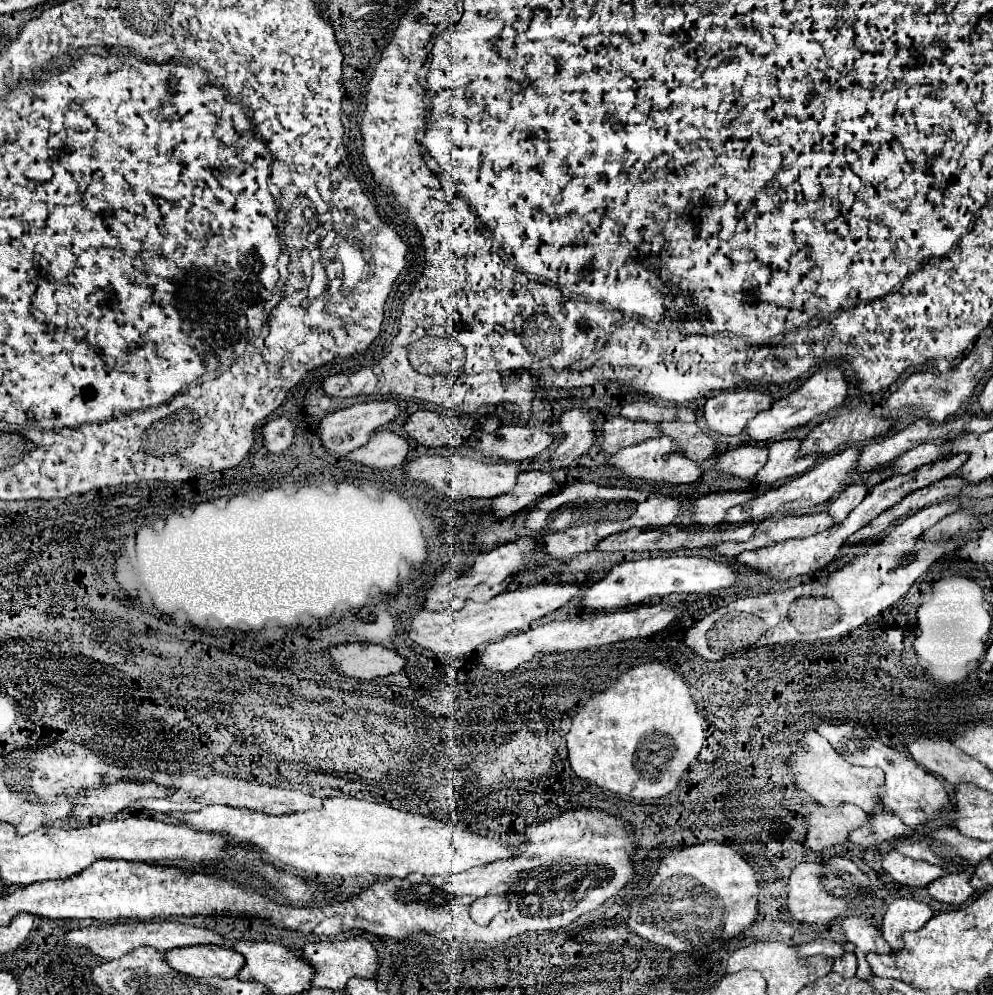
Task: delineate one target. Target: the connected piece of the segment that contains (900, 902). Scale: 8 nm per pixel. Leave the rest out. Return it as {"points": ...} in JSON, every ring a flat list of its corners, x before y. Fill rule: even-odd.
{"points":[[895,899,883,917,883,939,891,945,893,951,901,951,903,933,921,929,931,917,933,911,925,903,917,899]]}

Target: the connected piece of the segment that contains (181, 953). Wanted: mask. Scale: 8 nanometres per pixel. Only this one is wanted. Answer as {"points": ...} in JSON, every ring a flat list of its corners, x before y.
{"points":[[181,947,167,951,167,961,173,969,191,977,237,977,245,965,245,957,235,949,225,947]]}

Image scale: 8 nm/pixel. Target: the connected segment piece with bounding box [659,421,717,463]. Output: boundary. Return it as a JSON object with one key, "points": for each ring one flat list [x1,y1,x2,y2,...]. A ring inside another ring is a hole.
{"points":[[659,423,659,431,665,437,671,437,675,443,675,453,685,455,693,461,709,459,717,449,713,445,713,437,709,433,699,433,697,423]]}

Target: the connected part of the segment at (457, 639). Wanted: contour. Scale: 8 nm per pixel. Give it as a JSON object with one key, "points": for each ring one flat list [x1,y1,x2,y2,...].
{"points":[[539,583,501,593,487,603,467,601,467,605,459,611,419,611,411,619,411,639,437,655,471,655,483,643,495,643,505,635,529,629,531,621,557,611,573,597,583,595,583,589,585,587,579,583]]}

